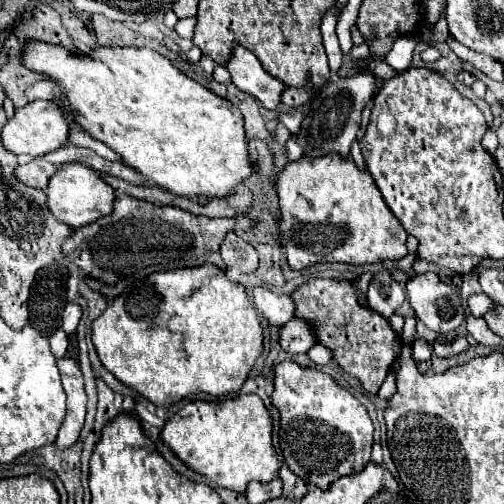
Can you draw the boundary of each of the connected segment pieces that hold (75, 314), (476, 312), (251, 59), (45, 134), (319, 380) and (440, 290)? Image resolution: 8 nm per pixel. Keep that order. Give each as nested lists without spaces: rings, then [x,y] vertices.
[[[75,302],[67,304],[65,310],[63,310],[63,326],[61,326],[65,330],[65,334],[73,334],[77,330],[79,320],[81,320],[81,308],[79,308],[79,304],[75,304]]]
[[[483,292],[471,294],[469,300],[467,300],[467,308],[469,308],[469,312],[471,312],[473,316],[483,316],[483,314],[491,308],[491,304],[493,304],[493,300],[487,298]]]
[[[235,44],[233,46],[233,52],[231,52],[231,58],[225,64],[225,68],[229,70],[233,84],[241,92],[255,96],[269,110],[275,110],[277,108],[279,94],[287,86],[281,84],[279,80],[273,80],[261,68],[261,62],[253,56],[253,52],[249,52],[247,48],[243,48],[241,44]]]
[[[35,100],[17,108],[13,118],[9,118],[1,130],[1,140],[5,150],[13,154],[27,154],[27,156],[45,156],[49,152],[59,150],[67,144],[67,122],[63,118],[63,110],[53,100]]]
[[[285,360],[275,366],[275,390],[271,394],[271,404],[279,410],[279,448],[285,464],[293,474],[303,478],[305,482],[327,490],[337,478],[351,476],[361,472],[371,460],[373,446],[373,422],[365,410],[365,406],[343,390],[335,380],[315,368],[301,368],[299,364]]]
[[[435,272],[417,274],[407,280],[405,292],[415,316],[429,330],[441,334],[451,332],[465,320],[465,308],[459,294],[445,282],[439,282]]]

